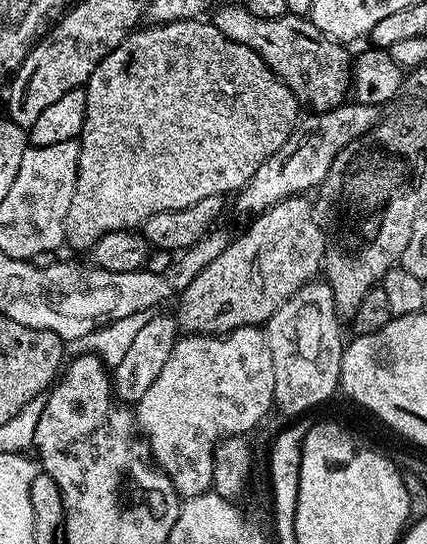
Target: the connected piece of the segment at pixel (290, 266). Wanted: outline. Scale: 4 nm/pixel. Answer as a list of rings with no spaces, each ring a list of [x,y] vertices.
[[[286,197],[274,202],[269,211],[263,212],[249,227],[247,233],[236,236],[228,248],[202,269],[178,296],[179,312],[173,319],[180,332],[191,337],[218,337],[228,335],[242,327],[259,327],[267,322],[299,287],[320,272],[323,260],[325,235],[315,223],[312,204],[303,197]]]

